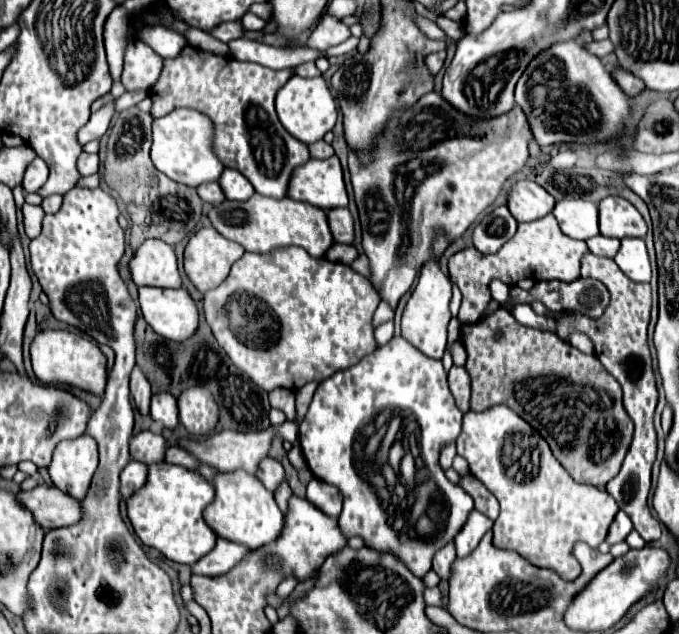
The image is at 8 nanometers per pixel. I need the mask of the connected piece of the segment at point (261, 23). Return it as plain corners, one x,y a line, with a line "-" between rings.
246,13
246,17
242,17
242,25
248,29
248,31
260,31
266,27
266,21
256,17
254,13

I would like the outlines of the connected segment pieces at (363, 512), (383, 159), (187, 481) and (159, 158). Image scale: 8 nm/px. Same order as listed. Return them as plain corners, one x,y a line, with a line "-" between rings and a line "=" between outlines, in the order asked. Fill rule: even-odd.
398,335
392,337
386,345
378,347
374,353
362,357
362,361
356,363
354,367
342,369
334,373
334,377
328,377
318,385
310,409
300,425
300,447
314,477
328,485
334,485
344,497
344,509
338,517
338,527
342,535
346,539
362,537
368,549
390,551
416,577
422,579
432,567
434,553
442,549
446,543
454,541
454,537
464,527
468,515
474,509
472,497
464,489
458,489
458,485
452,485
438,465
440,449
452,439
456,439
460,429
462,429
462,413
456,407
454,397
448,389
442,361
434,361
418,353
416,349
412,349
408,341
404,341
-
390,429
420,429
418,439
420,457
424,459
424,467
428,469
432,481
428,487
424,483
422,489
416,489
414,501
406,499
406,495
398,495
396,491
386,491
388,483
384,479
384,467
388,465
386,457
394,441
392,437
396,437
396,431
=
432,91
400,117
390,119
378,139
378,147
372,151
372,163
362,165
358,155
350,151
348,161
362,225
362,249
370,261
368,281
382,301
396,309
400,297
412,287
422,263
432,257
430,245
436,229
442,227
450,239
456,239
494,203
504,181
524,167
530,139
532,133
526,125
526,115
518,107
496,119
470,119
=
162,461
148,465
148,481
142,489
126,499
126,513
134,533
146,547
158,549
174,563
194,565
216,545
216,533
202,519
202,511
212,499
214,489
210,481
196,471
=
176,109
174,113
162,119
154,119
152,131
154,131
154,143
152,143
150,159
158,171
168,175
176,183
188,187
198,187
208,181
218,181
224,165
218,161
218,157
214,157
212,151
214,127
206,115
194,109

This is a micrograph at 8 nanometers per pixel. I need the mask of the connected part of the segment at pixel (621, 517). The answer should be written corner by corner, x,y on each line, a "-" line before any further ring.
618,511
616,517
614,517
614,521
612,521
612,525
610,525
610,531
608,531
608,535
606,535
606,541
608,541
610,545
620,543
620,541
626,539
626,535
628,535
630,531
632,531
632,521
630,521
630,517
628,517
624,511

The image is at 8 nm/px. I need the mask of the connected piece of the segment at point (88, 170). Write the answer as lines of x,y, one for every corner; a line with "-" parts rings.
82,153
80,157
78,157
78,173
80,173
80,177
88,177
88,175
94,175
96,171
98,171
98,165
100,165
100,161
98,161
98,155
90,155
90,153

